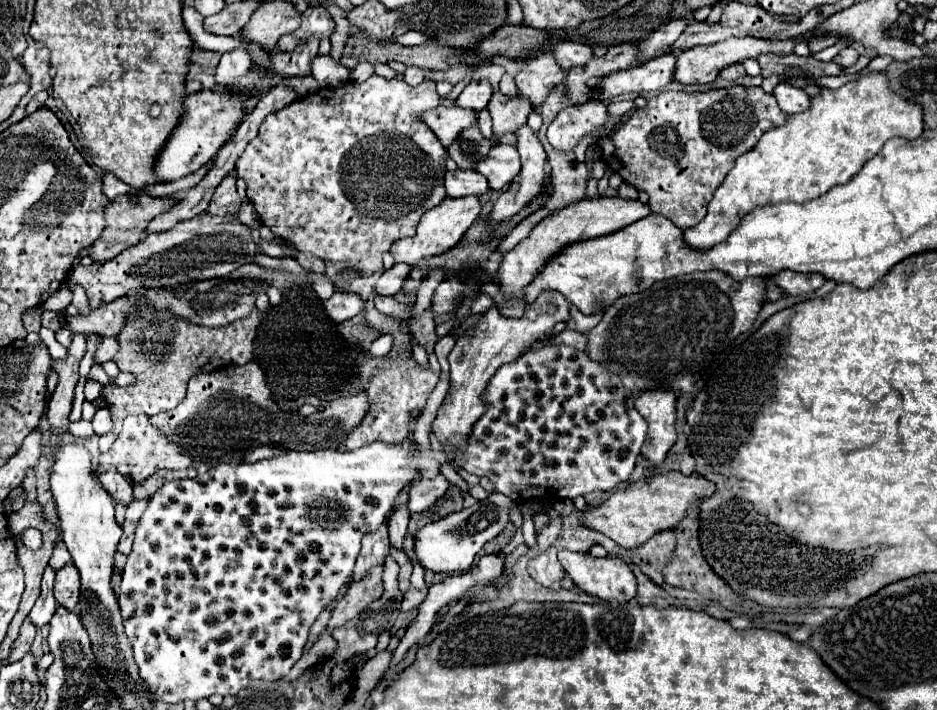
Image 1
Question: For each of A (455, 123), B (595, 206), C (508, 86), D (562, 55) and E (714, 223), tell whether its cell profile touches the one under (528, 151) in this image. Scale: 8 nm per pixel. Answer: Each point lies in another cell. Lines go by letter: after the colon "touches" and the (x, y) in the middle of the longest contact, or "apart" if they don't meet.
A: apart
B: apart
C: apart
D: apart
E: apart

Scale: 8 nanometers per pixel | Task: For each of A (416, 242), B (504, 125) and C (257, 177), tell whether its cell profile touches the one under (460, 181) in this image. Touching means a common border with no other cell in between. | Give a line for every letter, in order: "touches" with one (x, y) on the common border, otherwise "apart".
A: touches (463, 196)
B: apart
C: touches (443, 182)

